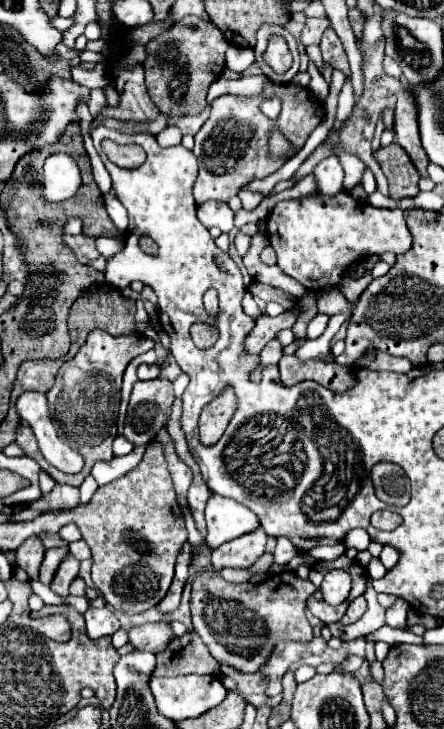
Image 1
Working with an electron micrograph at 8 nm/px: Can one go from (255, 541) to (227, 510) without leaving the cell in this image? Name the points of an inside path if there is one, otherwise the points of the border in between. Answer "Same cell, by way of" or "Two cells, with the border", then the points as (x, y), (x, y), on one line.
Two cells, with the border (211, 549), (219, 548), (222, 544), (230, 540), (239, 539), (240, 536), (248, 535), (250, 532), (255, 532), (261, 527)

